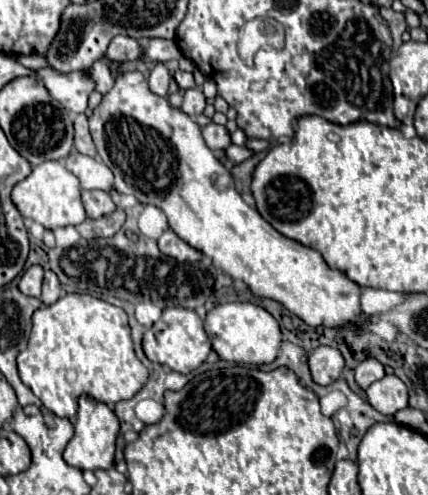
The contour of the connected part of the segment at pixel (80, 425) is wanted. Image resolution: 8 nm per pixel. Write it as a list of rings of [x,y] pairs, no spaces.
[[[89,395],[79,397],[79,413],[75,423],[75,437],[69,441],[65,449],[65,461],[79,469],[111,469],[115,465],[115,441],[119,435],[119,419],[105,405],[95,401]]]

